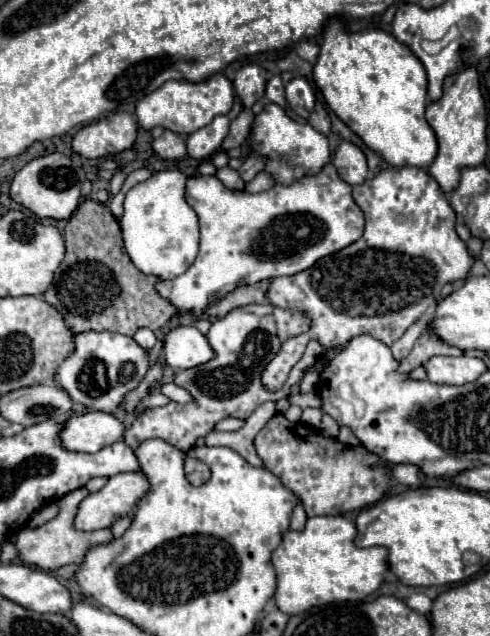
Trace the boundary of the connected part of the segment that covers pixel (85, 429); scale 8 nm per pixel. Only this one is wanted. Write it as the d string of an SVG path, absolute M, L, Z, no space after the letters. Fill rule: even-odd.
M73 413L63 421L59 439L67 451L97 453L99 449L119 441L123 437L123 431L123 423L109 413Z

